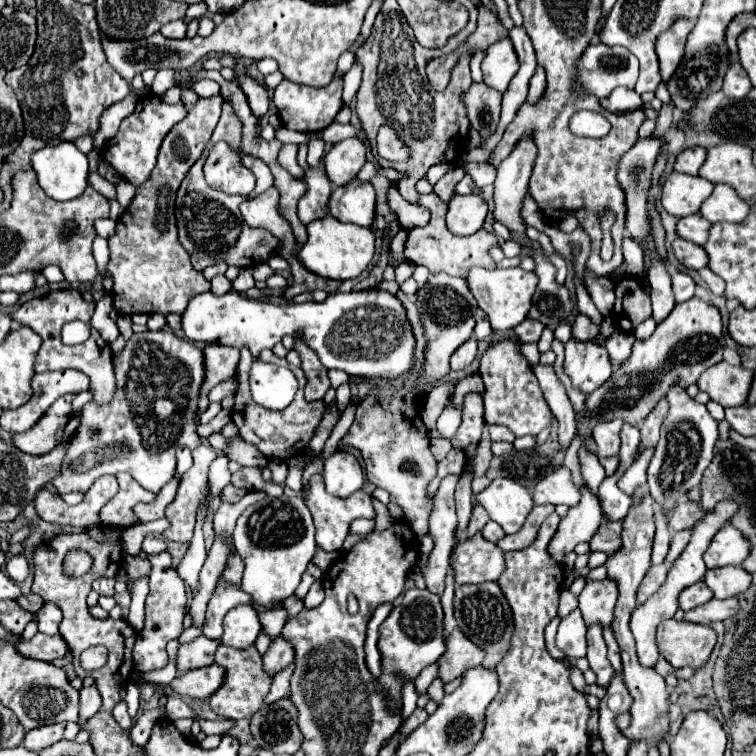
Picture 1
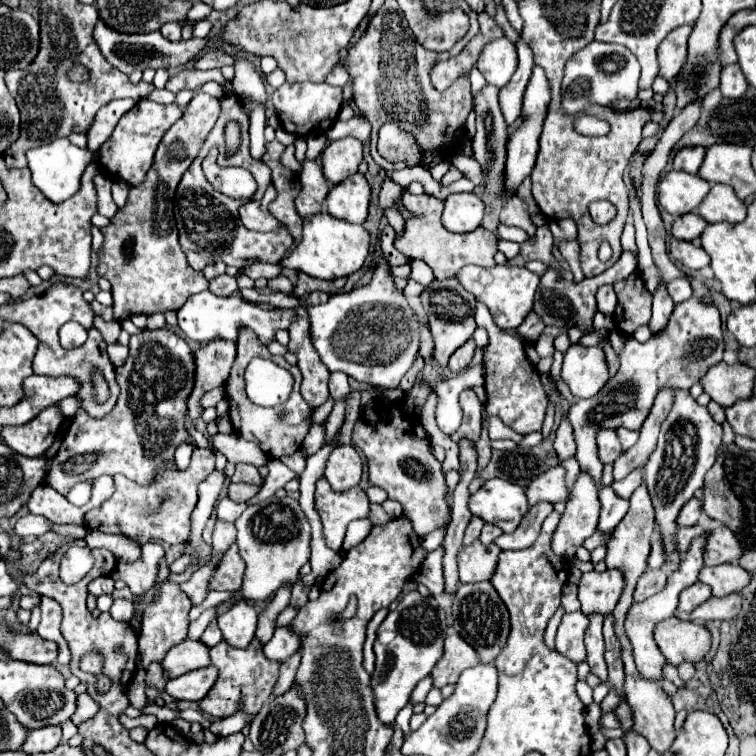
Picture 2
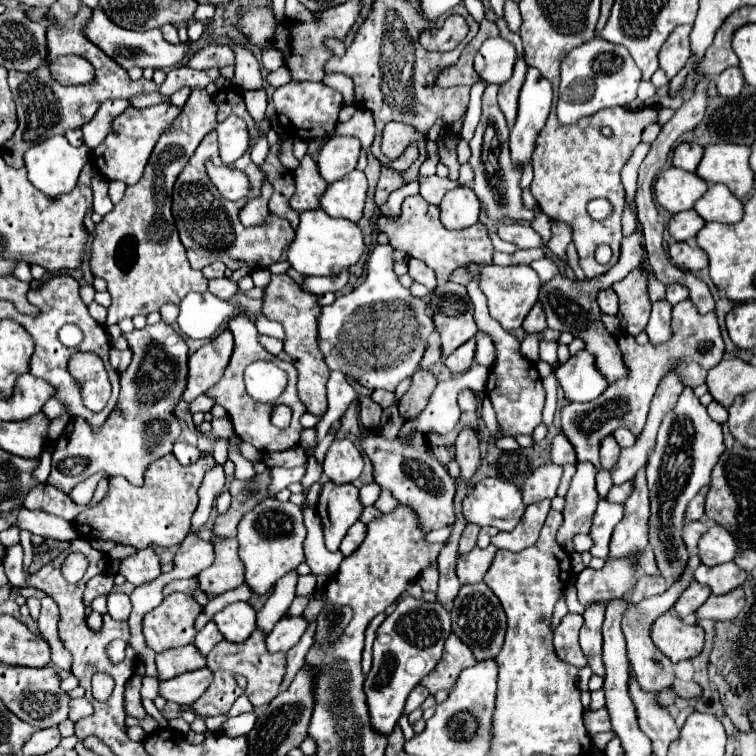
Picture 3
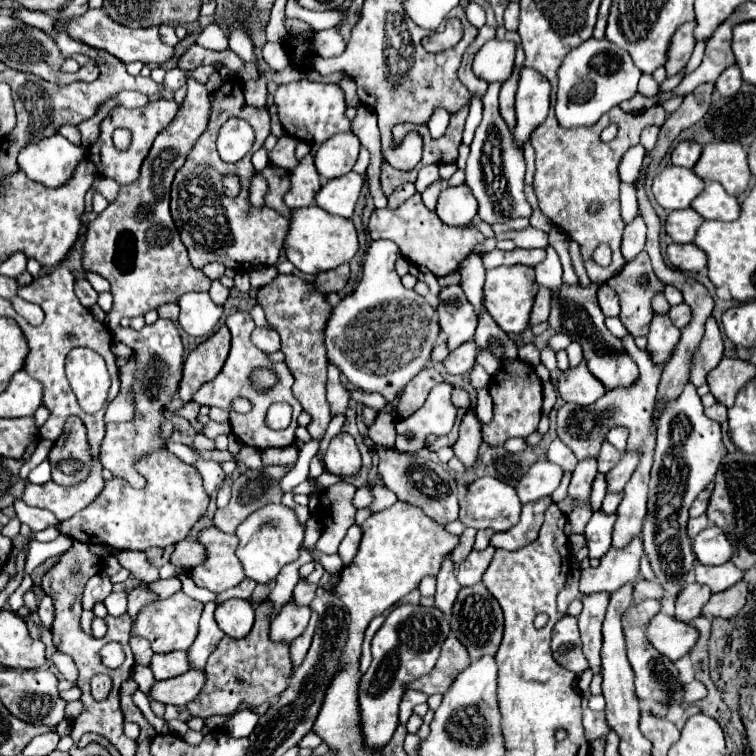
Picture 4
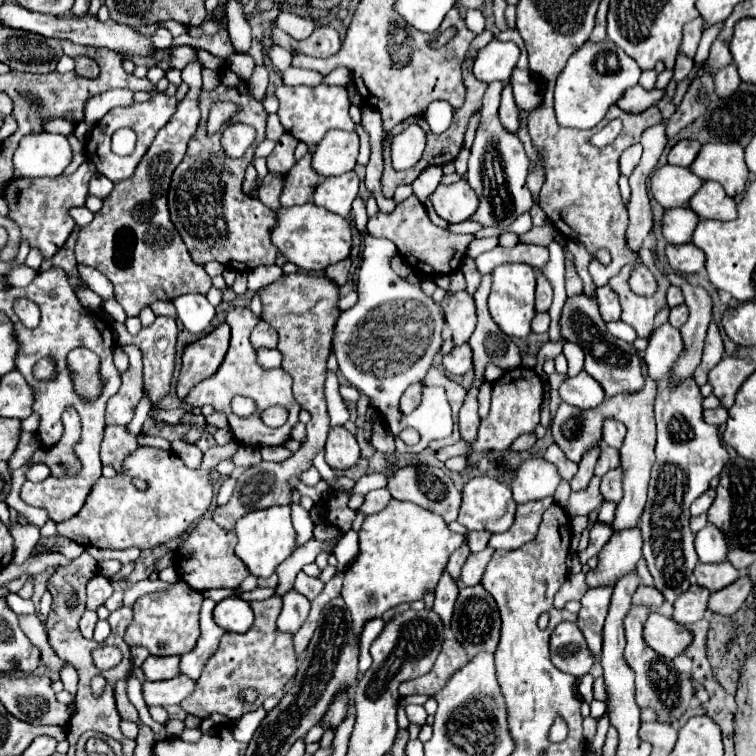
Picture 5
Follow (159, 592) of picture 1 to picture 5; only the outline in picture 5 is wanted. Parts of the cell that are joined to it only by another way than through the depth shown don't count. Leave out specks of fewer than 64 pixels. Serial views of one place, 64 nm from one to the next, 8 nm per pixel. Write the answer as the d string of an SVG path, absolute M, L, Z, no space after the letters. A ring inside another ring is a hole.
M182 582L172 584L166 592L152 592L136 600L134 620L126 628L124 642L130 648L142 646L152 656L184 656L196 646L200 636L200 606L204 596Z

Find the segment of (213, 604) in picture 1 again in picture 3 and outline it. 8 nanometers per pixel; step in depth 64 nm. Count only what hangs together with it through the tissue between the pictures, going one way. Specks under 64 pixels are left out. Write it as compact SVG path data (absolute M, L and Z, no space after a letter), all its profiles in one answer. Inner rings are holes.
M210 620L198 634L196 634L196 640L194 640L194 646L198 648L198 652L202 656L206 656L224 636L220 636L220 630L216 628L216 624Z

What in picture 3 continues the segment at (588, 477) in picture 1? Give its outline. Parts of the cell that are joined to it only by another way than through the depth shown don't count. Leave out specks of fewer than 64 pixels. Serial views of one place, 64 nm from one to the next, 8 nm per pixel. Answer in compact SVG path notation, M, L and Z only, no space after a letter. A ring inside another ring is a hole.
M684 300L672 308L671 315L671 328L674 336L670 338L668 344L662 344L656 348L652 344L638 346L633 336L623 334L618 338L618 345L627 368L630 368L630 374L624 380L610 384L600 398L586 402L586 404L572 402L562 408L560 426L562 426L564 436L568 436L568 442L574 446L580 462L588 460L598 466L600 440L618 426L628 428L636 438L640 436L640 432L644 430L644 424L646 424L650 400L656 392L660 378L666 372L676 370L680 374L684 386L696 388L706 382L708 370L714 368L722 360L724 342L714 312L708 312L702 316L702 314L698 314L698 310L694 308L694 304L690 300Z

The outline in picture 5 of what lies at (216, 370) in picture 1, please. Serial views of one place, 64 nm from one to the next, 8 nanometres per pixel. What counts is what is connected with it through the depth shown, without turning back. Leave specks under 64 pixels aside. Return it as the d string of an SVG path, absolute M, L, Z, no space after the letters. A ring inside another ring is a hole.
M224 322L204 338L184 346L182 370L176 380L178 398L184 398L192 386L210 378L218 370L228 350L228 342L230 342L230 326Z

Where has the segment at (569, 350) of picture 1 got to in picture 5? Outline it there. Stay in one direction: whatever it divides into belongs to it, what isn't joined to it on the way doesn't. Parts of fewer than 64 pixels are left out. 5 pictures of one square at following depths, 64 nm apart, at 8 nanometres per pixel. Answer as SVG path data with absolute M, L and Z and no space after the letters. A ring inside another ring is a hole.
M580 372L576 378L564 380L560 386L560 396L564 402L580 410L596 408L606 398L602 386L592 376L588 376L588 372Z

